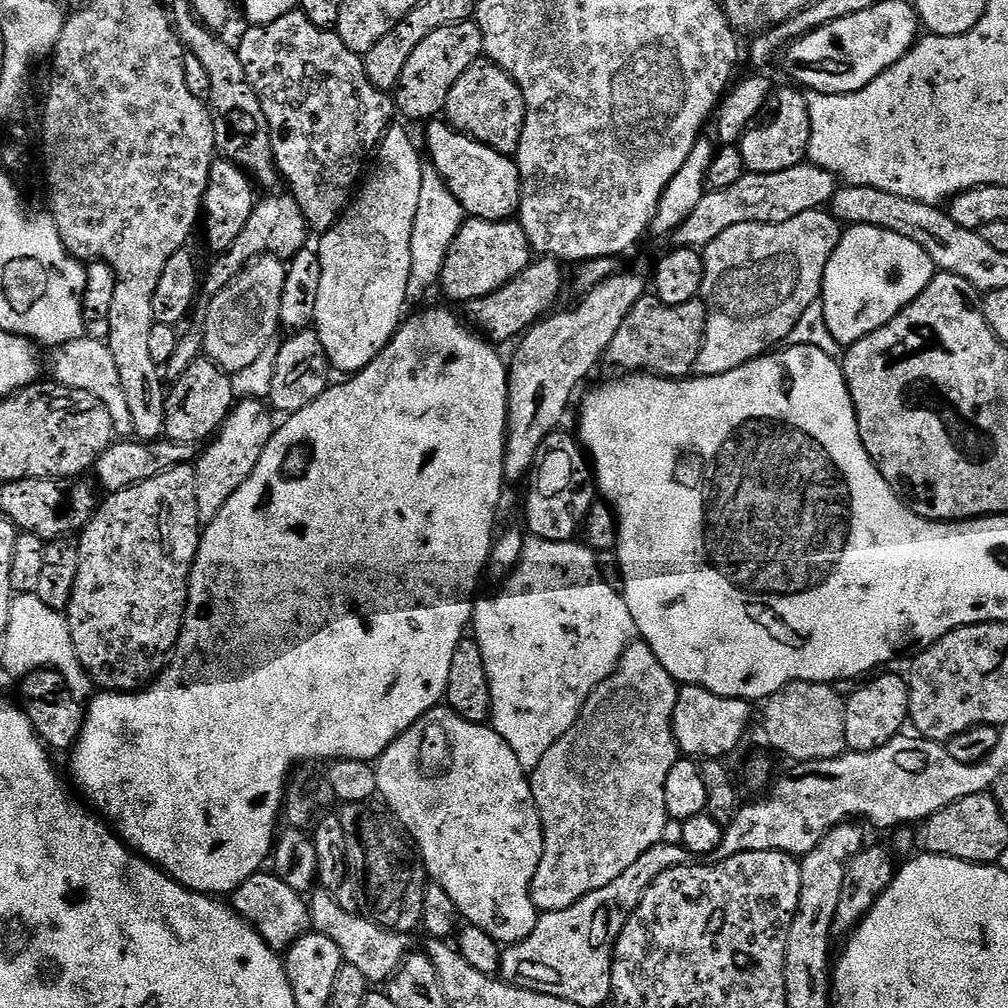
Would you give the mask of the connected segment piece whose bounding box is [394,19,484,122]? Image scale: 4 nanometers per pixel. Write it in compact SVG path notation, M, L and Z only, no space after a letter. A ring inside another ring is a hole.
M475 19L439 28L430 34L430 38L422 38L422 42L418 42L414 49L414 54L410 54L406 67L402 69L402 78L394 89L394 104L399 115L401 112L412 120L424 120L423 122L439 117L436 115L444 112L450 90L454 90L454 82L458 82L458 78L466 74L470 65L483 56L482 30Z

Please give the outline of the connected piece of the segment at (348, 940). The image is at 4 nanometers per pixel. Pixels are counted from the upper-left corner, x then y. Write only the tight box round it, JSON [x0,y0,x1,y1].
[310,891,413,986]

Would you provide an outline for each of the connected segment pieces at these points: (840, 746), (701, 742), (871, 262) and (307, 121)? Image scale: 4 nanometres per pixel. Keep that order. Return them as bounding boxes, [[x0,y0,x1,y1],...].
[[764,680,847,763],[672,684,752,758],[819,225,938,346],[238,10,394,200]]

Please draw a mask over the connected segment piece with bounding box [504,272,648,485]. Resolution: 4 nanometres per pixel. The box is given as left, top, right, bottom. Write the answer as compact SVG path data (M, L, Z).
M617 272L601 284L589 287L580 304L565 312L553 311L544 319L536 321L534 327L524 333L519 341L520 349L516 357L510 360L508 369L508 435L504 441L504 478L509 485L518 483L520 479L523 481L535 469L542 449L555 433L552 431L563 422L576 387L595 370L599 360L605 359L610 342L614 342L614 335L647 290L646 282L640 275Z

